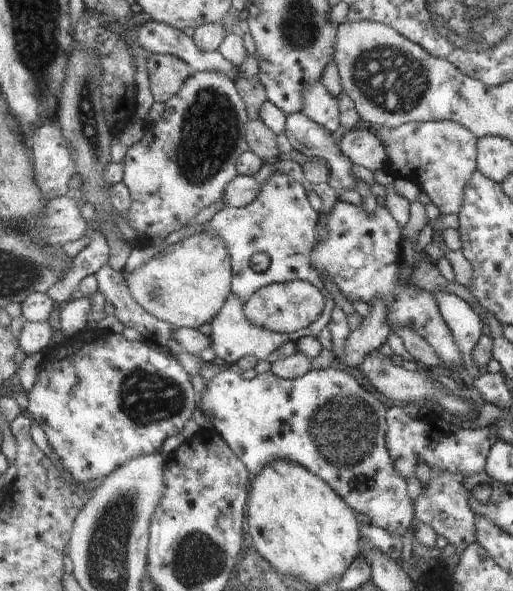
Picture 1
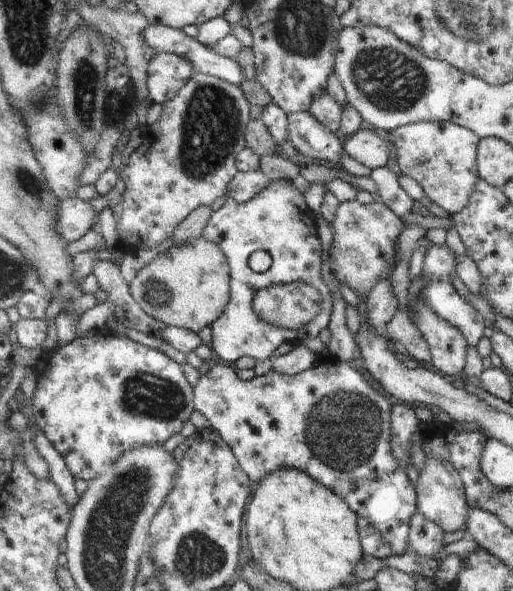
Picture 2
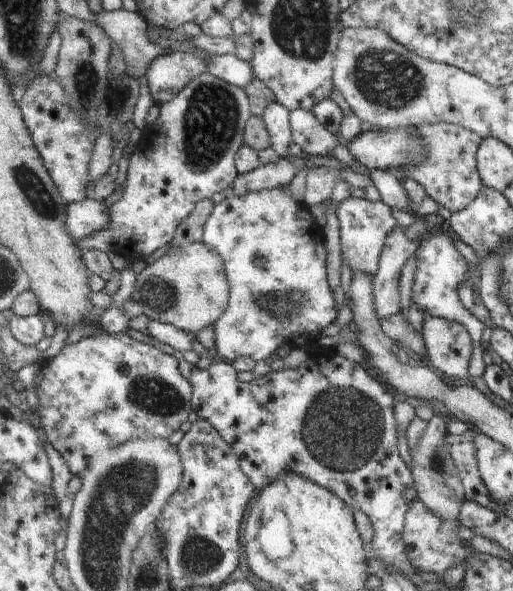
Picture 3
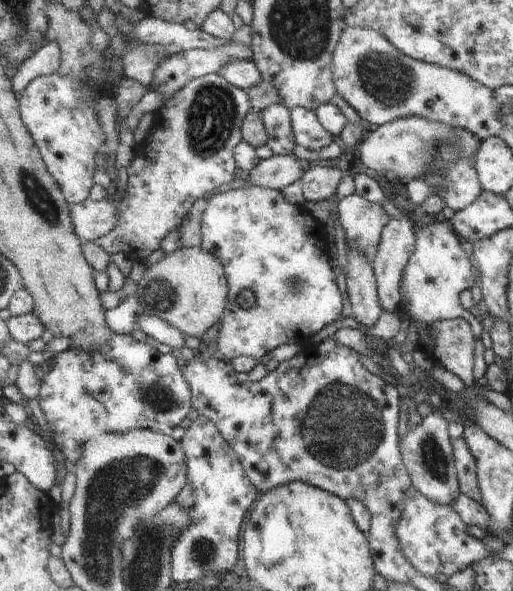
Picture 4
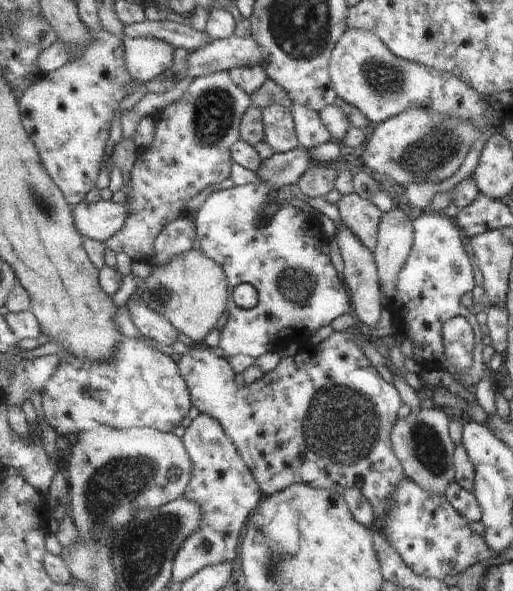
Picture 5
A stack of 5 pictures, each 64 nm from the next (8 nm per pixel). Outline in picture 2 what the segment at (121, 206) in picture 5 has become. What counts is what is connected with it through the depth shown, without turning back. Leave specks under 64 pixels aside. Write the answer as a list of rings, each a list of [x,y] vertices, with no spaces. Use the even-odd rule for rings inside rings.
[[[77,197],[61,200],[56,229],[68,243],[83,238],[91,229],[97,229],[99,212],[89,200]]]

